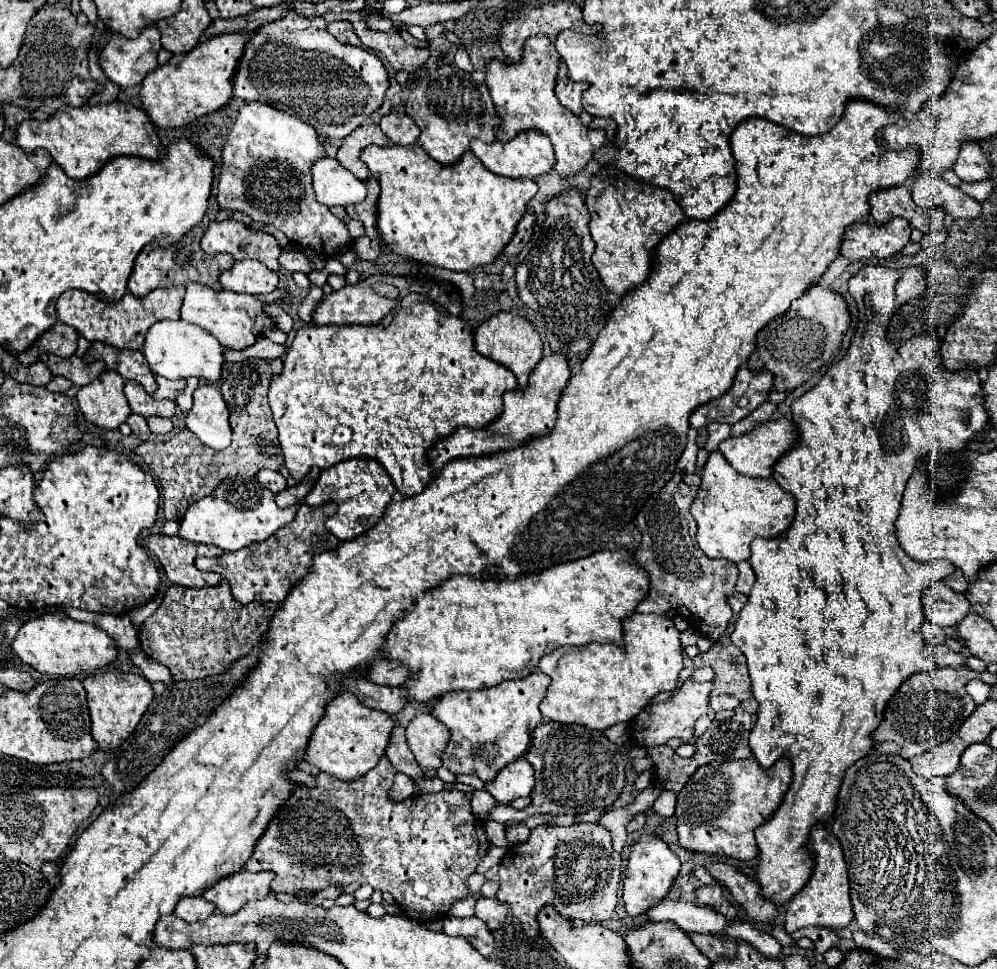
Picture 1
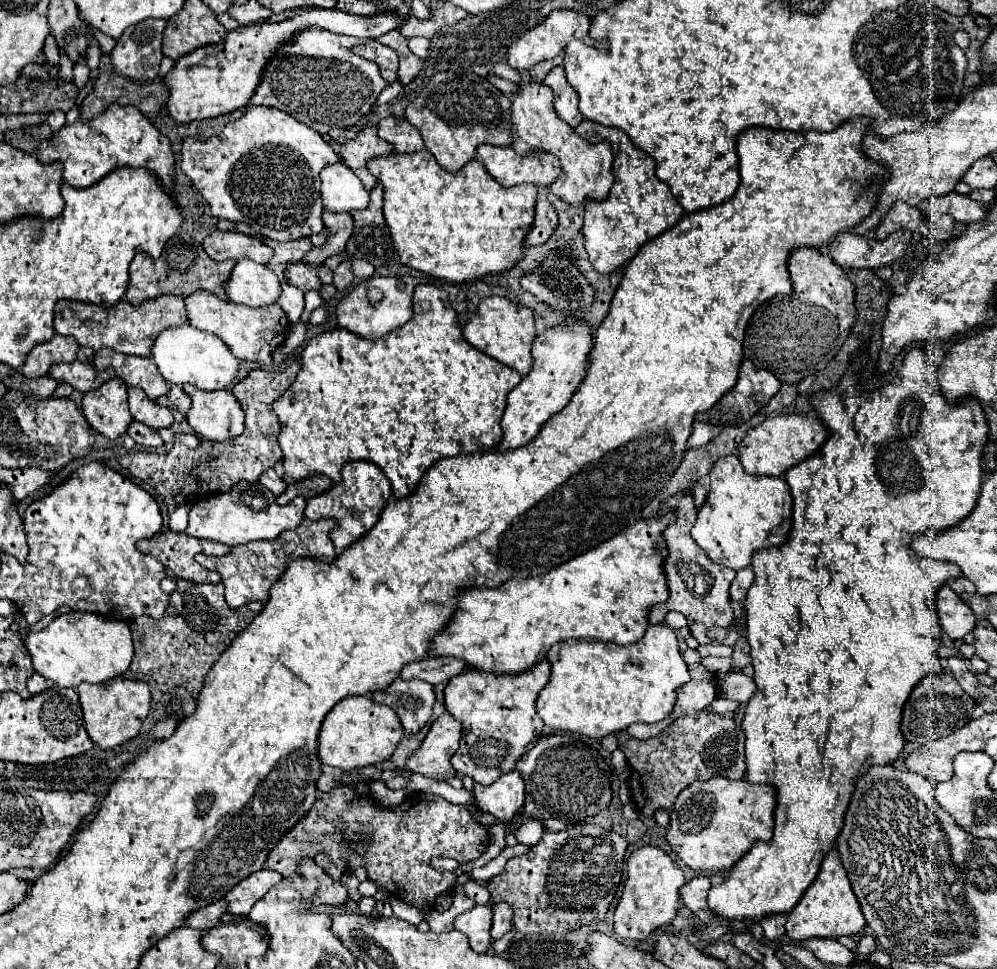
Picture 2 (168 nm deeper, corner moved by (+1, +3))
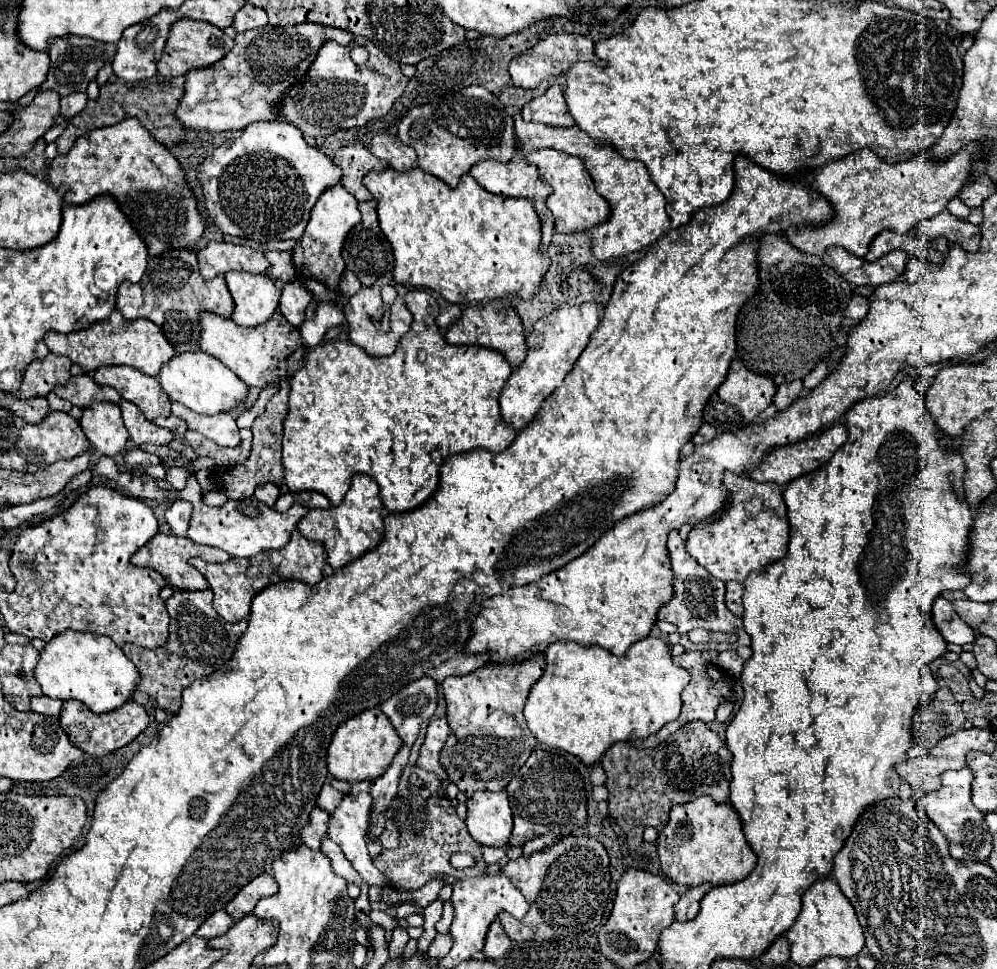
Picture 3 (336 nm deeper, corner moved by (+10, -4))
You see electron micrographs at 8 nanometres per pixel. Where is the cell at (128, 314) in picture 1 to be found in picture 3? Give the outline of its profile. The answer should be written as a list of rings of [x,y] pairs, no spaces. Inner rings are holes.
[[[113,310],[109,318],[89,326],[87,330],[71,334],[47,332],[45,344],[53,354],[67,356],[73,364],[79,364],[87,374],[93,374],[101,366],[131,366],[149,376],[157,376],[161,366],[165,366],[165,362],[175,356],[175,348],[165,340],[157,324],[149,322],[147,318],[125,320],[117,310]]]

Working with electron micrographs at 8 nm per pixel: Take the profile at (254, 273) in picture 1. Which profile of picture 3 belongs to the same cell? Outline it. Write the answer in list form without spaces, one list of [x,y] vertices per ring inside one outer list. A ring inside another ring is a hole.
[[[227,272],[225,280],[235,302],[233,322],[247,328],[255,328],[269,322],[281,298],[281,288],[277,288],[273,280],[269,280],[269,276]]]

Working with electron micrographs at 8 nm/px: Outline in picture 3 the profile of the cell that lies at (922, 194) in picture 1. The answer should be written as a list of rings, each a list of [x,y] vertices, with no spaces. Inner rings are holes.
[[[947,212],[938,214],[923,224],[918,224],[916,229],[919,231],[920,239],[927,242],[939,236],[945,236],[951,244],[959,244],[969,252],[975,252],[980,247],[981,232],[979,232],[979,226],[957,220],[955,216],[951,216]]]

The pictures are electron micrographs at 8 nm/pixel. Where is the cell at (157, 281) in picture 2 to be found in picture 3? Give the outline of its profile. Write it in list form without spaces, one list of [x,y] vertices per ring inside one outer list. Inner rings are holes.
[[[167,250],[159,254],[159,258],[149,258],[149,264],[141,282],[137,284],[123,282],[119,286],[117,310],[127,320],[147,318],[155,322],[165,334],[165,338],[173,344],[175,352],[183,354],[189,350],[201,350],[197,346],[197,338],[201,332],[199,314],[213,312],[223,318],[231,318],[233,302],[223,276],[217,276],[213,280],[201,278],[197,270],[195,250]]]

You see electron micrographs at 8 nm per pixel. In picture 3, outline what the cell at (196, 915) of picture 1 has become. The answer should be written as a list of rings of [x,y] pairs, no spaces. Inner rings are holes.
[[[217,910],[199,930],[197,930],[197,936],[201,938],[215,938],[215,936],[221,936],[225,934],[233,924],[233,918],[227,914],[227,910]]]

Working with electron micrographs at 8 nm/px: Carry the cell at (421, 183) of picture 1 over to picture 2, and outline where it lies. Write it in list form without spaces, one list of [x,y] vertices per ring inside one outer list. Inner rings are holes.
[[[430,151],[390,153],[368,163],[372,175],[384,185],[384,219],[390,229],[400,263],[446,281],[476,281],[488,273],[500,273],[522,259],[522,241],[534,221],[536,187],[502,187],[478,161],[466,163],[460,171],[444,171]]]

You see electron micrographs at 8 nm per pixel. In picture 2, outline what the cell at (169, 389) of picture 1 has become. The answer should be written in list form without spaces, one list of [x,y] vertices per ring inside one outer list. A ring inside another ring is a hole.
[[[170,385],[170,391],[166,395],[162,395],[162,397],[158,397],[156,403],[162,405],[162,407],[178,409],[182,413],[186,413],[190,409],[190,397],[184,393],[182,387],[174,387],[174,385]]]

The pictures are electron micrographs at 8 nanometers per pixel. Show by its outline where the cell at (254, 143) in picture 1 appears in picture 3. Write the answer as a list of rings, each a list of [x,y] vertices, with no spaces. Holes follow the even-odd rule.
[[[277,120],[247,126],[237,140],[217,148],[213,156],[199,166],[197,178],[203,186],[205,206],[209,216],[215,220],[215,226],[223,234],[263,244],[271,240],[299,240],[309,222],[311,208],[319,200],[321,192],[329,190],[341,180],[341,170],[319,148],[309,146],[297,126]]]

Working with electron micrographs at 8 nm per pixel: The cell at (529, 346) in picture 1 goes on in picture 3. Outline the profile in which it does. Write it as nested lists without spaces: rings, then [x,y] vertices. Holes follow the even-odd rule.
[[[487,300],[487,302],[471,304],[463,312],[463,316],[455,324],[449,326],[445,340],[449,344],[457,344],[457,346],[459,344],[473,344],[473,346],[485,346],[485,348],[499,350],[513,368],[521,366],[521,362],[525,360],[525,352],[527,352],[521,318],[505,300]]]

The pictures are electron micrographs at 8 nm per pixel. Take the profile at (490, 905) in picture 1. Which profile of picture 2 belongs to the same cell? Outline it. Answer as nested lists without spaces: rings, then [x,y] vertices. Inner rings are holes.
[[[494,903],[492,907],[492,939],[500,939],[512,929],[512,907],[506,903]]]

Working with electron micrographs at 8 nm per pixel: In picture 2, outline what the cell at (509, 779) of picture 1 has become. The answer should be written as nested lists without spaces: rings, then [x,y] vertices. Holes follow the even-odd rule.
[[[518,769],[508,771],[492,785],[474,783],[474,797],[482,811],[492,813],[496,819],[512,819],[524,803],[524,779]]]

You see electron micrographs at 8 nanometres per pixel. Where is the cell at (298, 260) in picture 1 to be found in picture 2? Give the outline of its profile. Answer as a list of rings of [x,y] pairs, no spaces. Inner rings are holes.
[[[290,261],[284,269],[284,277],[288,279],[290,285],[310,291],[310,289],[320,289],[322,283],[318,279],[318,265],[308,265],[302,261]]]

